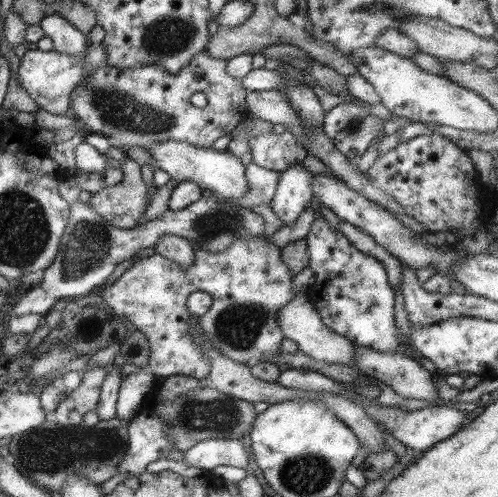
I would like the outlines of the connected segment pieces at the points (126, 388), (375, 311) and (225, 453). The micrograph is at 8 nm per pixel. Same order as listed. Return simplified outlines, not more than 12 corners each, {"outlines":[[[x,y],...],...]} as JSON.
{"outlines":[[[131,372],[121,380],[115,417],[133,419],[149,396],[153,375]],[[320,213],[304,295],[352,346],[391,352],[393,288]],[[205,439],[183,451],[182,467],[245,469],[240,439]]]}

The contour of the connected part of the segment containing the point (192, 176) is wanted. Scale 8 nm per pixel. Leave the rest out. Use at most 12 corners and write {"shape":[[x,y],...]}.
{"shape":[[165,139],[147,152],[178,183],[220,198],[247,191],[227,150]]}

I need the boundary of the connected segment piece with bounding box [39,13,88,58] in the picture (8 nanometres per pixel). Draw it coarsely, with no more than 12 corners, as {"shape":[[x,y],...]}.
{"shape":[[57,14],[40,19],[52,49],[79,58],[85,35]]}

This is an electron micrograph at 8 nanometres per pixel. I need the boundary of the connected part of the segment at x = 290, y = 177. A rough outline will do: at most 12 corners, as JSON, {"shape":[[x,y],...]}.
{"shape":[[293,162],[277,176],[269,201],[282,226],[312,198],[311,173]]}

